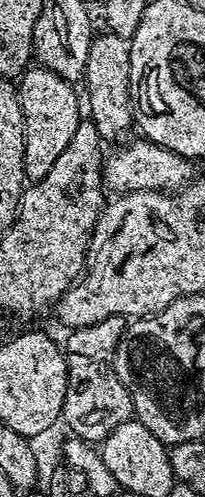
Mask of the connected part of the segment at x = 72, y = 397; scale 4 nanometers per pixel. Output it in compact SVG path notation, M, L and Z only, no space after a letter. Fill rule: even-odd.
M125 318L102 319L90 327L71 330L67 334L68 345L63 346L66 359L66 399L63 424L72 428L75 436L84 441L102 443L122 423L133 420L130 391L122 387L122 379L116 374L116 348L126 328Z

